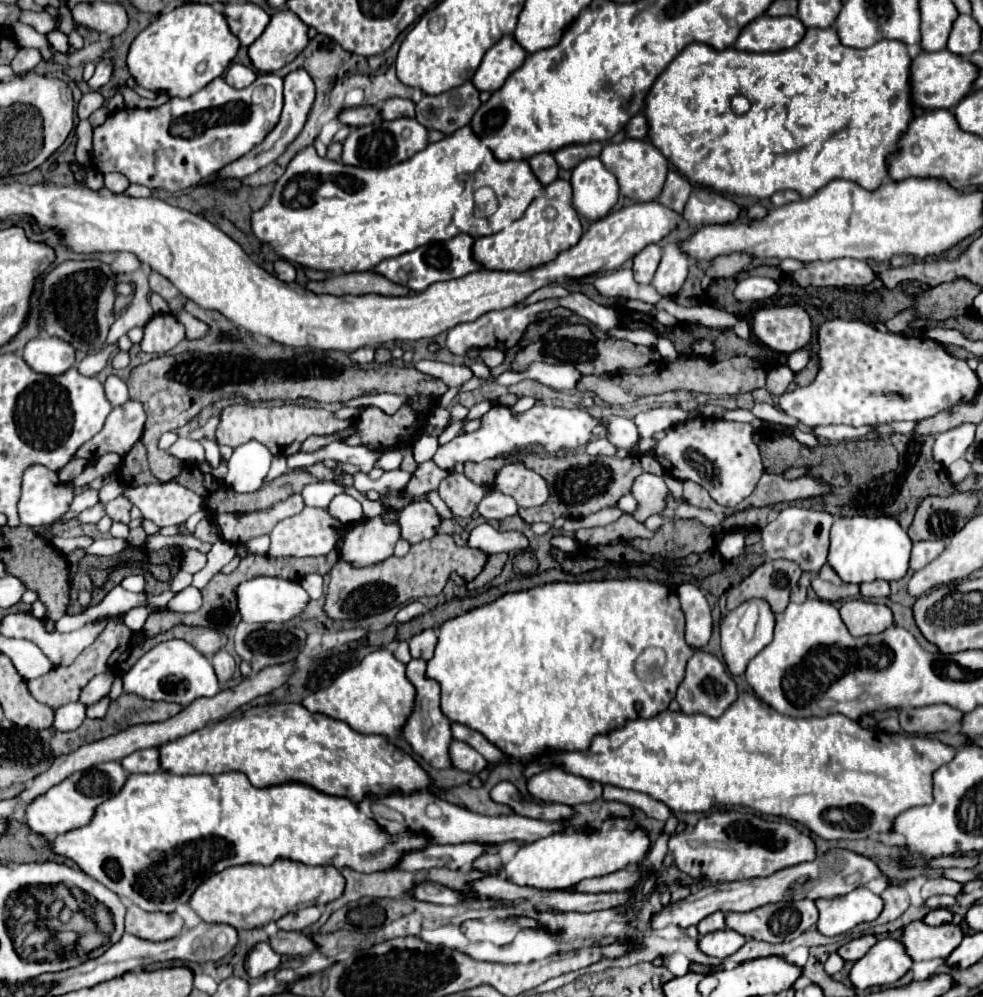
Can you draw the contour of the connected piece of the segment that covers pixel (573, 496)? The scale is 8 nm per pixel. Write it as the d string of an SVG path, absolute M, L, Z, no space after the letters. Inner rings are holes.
M574 452L566 456L548 456L542 460L536 458L536 462L528 466L534 468L550 484L550 496L546 504L518 512L526 524L534 524L534 522L552 524L556 518L590 516L602 508L618 504L622 496L630 494L630 488L640 474L644 472L650 472L656 476L664 474L664 468L656 462L654 454L632 454L628 458L616 458L616 456L590 456L586 452ZM594 464L596 464L596 470L590 470L594 468Z

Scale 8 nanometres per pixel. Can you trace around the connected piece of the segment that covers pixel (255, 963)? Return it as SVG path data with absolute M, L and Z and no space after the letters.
M268 942L256 944L246 960L246 972L250 978L260 978L266 972L278 970L278 966L280 966L280 954L276 954Z

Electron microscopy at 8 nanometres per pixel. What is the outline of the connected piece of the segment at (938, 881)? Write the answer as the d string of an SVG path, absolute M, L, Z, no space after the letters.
M928 878L922 886L922 898L930 898L934 894L950 894L956 896L960 890L960 884L954 880L946 880L946 878Z

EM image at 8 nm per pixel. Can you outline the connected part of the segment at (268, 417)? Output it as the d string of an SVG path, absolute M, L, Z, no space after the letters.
M232 404L222 410L220 424L216 428L218 444L226 444L238 448L248 440L264 440L264 446L274 456L290 456L296 454L302 442L312 434L334 434L348 426L350 420L336 420L332 412L324 408L304 408L298 404L282 404L282 406L252 406L252 404Z

